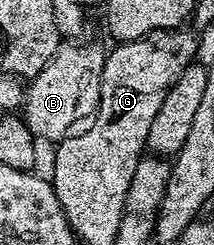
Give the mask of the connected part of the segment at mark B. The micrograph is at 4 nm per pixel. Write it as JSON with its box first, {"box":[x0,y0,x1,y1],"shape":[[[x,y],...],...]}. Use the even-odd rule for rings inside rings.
{"box":[24,43,107,142],"shape":[[[82,43],[59,44],[56,55],[46,64],[44,71],[29,78],[25,86],[24,120],[39,142],[61,142],[71,130],[93,118],[94,110],[98,108],[107,50],[98,45],[78,44]]]}

